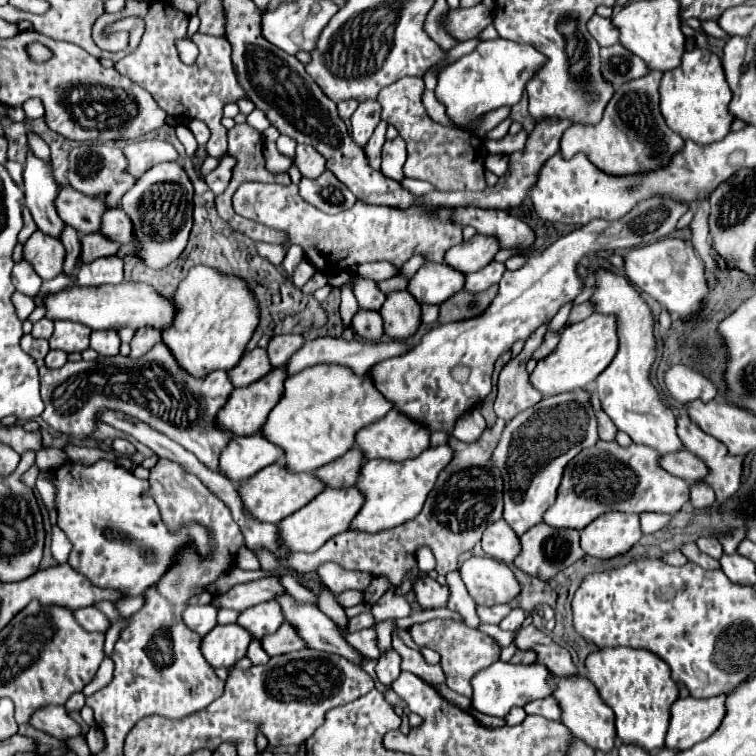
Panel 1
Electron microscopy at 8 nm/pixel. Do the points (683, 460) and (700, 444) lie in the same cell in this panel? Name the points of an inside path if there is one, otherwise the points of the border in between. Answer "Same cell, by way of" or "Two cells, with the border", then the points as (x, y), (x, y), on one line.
Two cells, with the border (684, 448), (691, 451), (696, 457), (699, 457), (699, 460), (704, 461), (707, 468), (710, 469), (710, 474), (703, 478), (703, 482)

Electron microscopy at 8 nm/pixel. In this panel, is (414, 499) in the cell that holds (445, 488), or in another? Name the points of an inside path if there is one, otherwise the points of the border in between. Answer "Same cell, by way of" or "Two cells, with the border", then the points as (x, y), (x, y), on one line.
Two cells, with the border (388, 529), (393, 529), (396, 525), (402, 525), (402, 523), (418, 516), (430, 491), (432, 491), (436, 484), (438, 475), (453, 460), (453, 450)

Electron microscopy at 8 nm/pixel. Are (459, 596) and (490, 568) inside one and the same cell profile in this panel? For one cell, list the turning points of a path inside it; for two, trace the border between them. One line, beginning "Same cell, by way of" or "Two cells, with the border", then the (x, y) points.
Two cells, with the border (458, 569), (462, 581), (464, 582), (464, 585), (466, 586), (468, 593), (470, 594), (470, 597), (472, 597), (472, 599), (477, 603), (477, 605)

